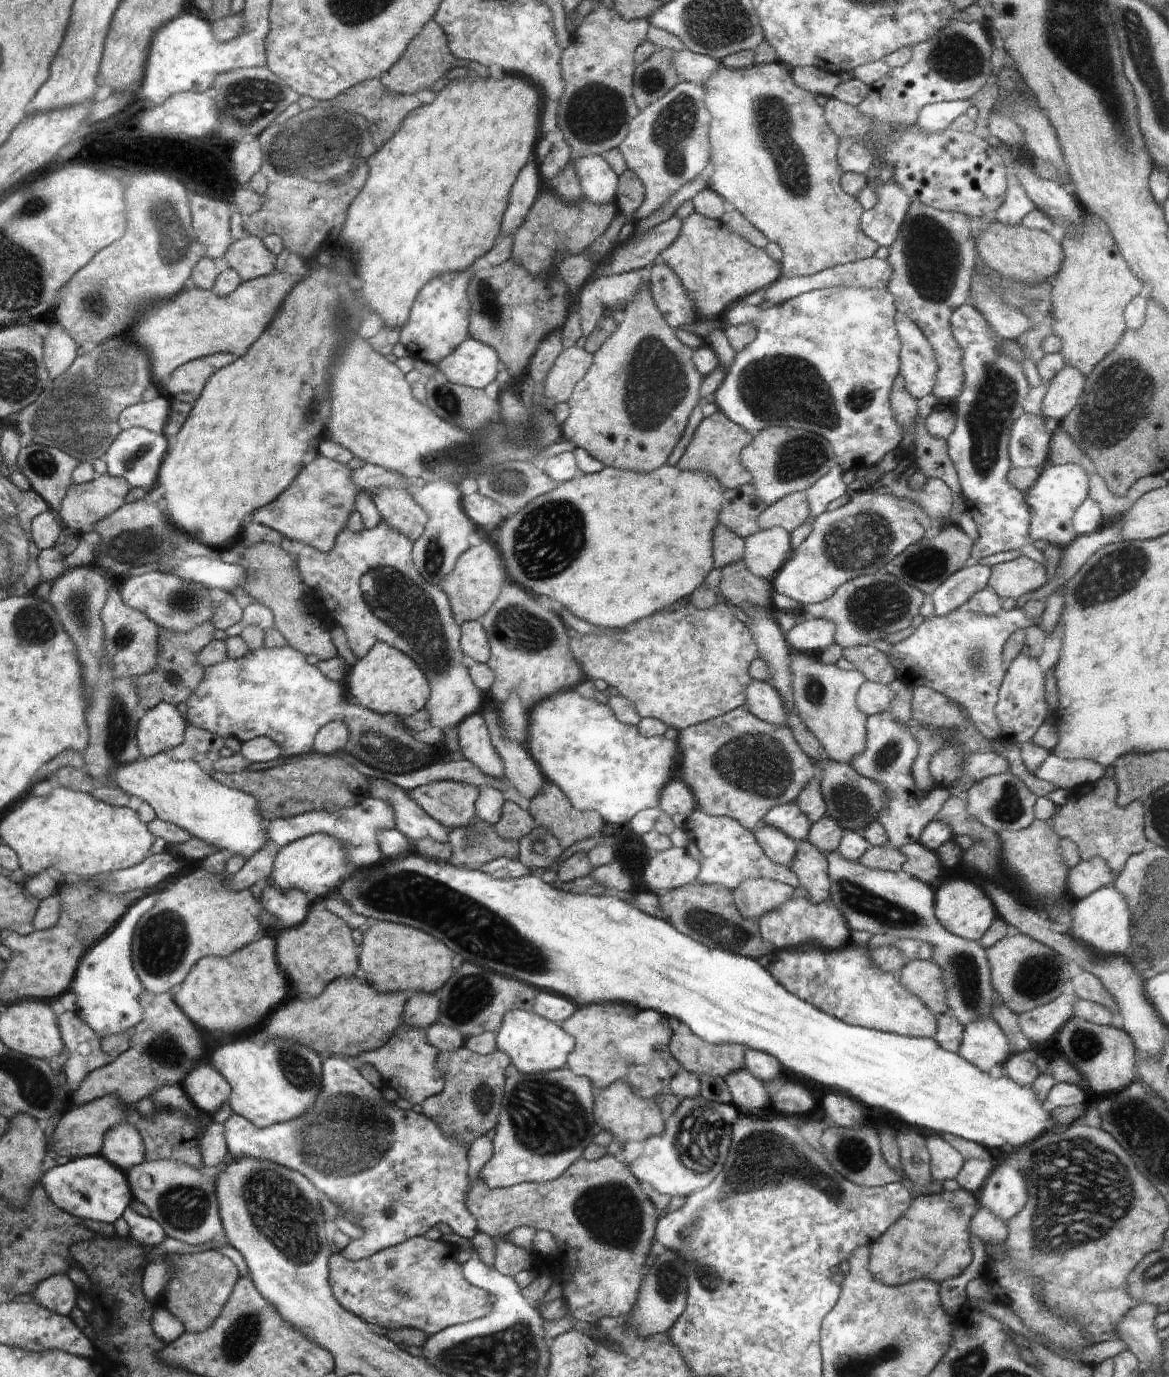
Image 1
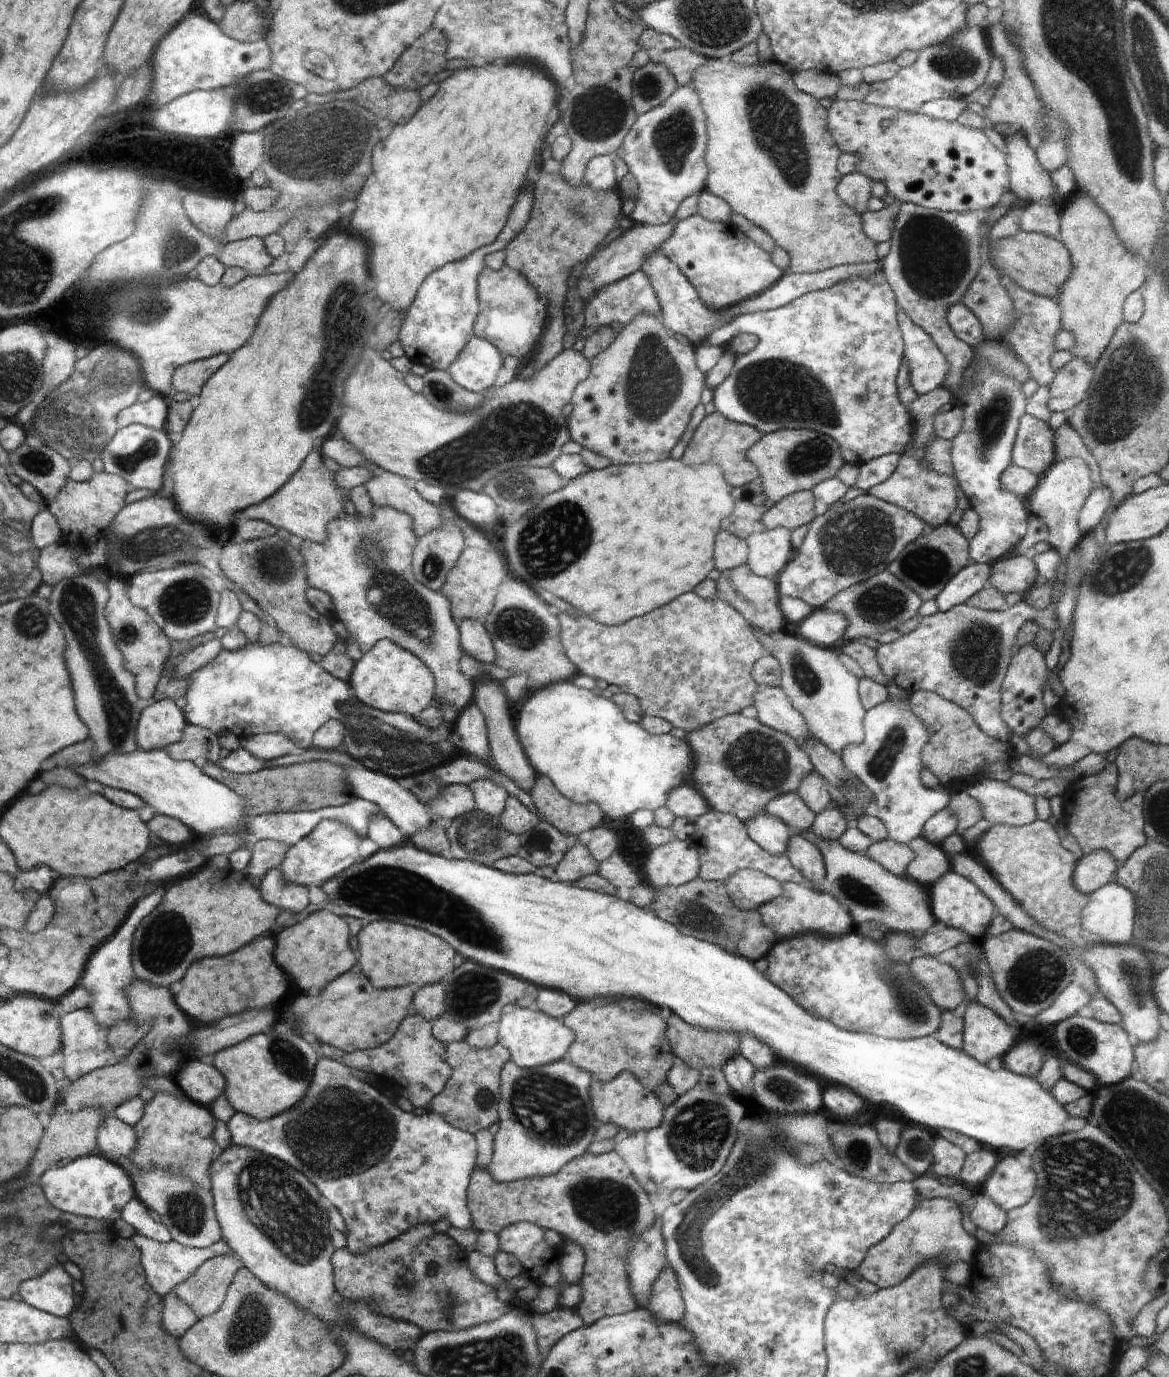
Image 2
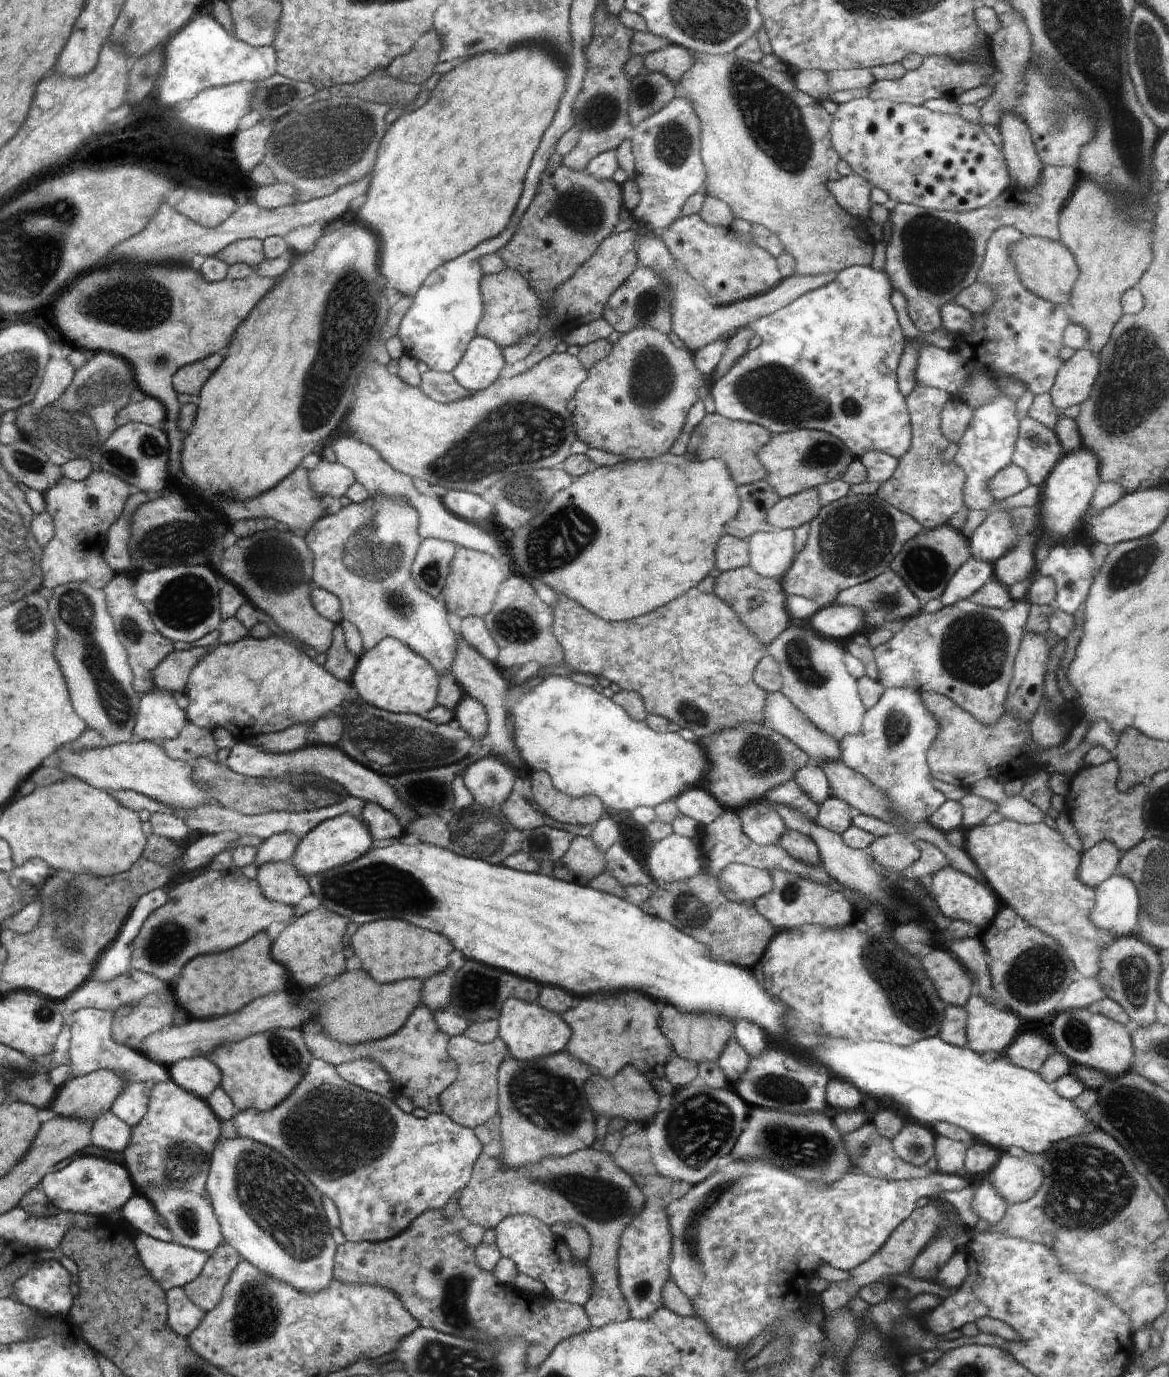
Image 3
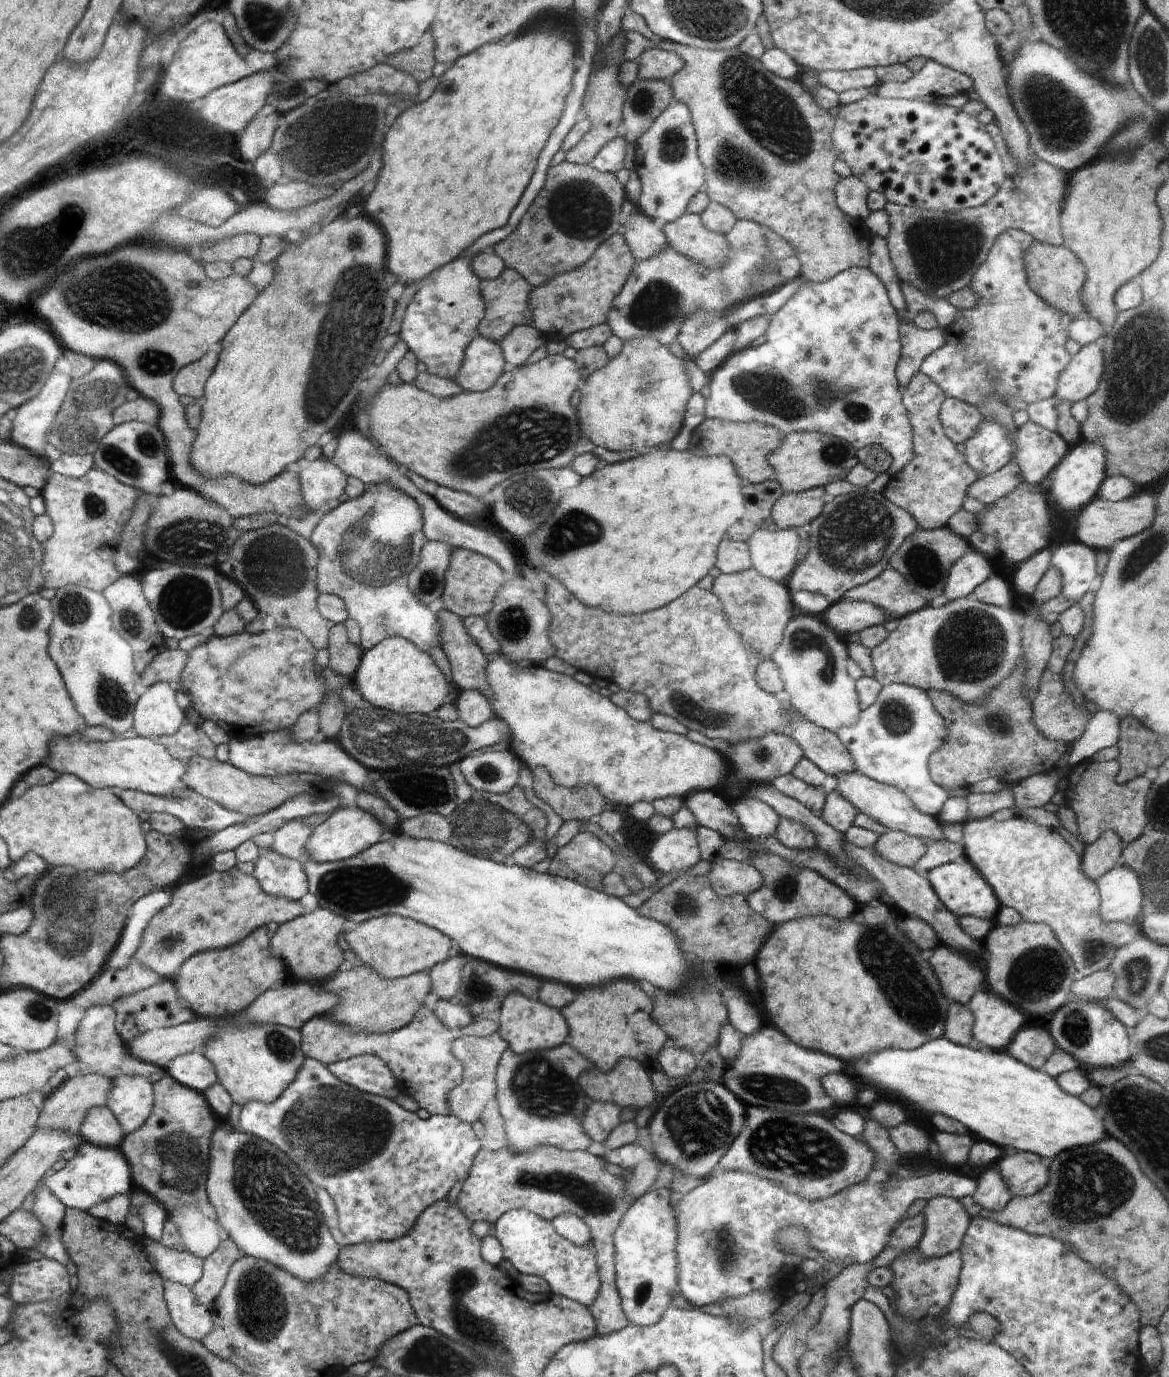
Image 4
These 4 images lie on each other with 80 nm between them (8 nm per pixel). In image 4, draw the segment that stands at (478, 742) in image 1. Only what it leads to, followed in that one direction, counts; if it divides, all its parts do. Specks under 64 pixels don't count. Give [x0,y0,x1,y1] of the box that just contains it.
[455,690,494,727]

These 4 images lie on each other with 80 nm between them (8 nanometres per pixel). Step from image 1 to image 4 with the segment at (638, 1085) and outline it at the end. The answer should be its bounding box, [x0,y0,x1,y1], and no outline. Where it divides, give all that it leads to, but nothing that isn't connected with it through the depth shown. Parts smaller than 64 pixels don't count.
[564,980,669,1073]

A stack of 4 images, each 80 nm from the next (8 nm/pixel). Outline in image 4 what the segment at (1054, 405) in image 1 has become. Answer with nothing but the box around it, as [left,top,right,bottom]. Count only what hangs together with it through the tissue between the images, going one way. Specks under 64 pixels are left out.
[1056,344,1104,404]

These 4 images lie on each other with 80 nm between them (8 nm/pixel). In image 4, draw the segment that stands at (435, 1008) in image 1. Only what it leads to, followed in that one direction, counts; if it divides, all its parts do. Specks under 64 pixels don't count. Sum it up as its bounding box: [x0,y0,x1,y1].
[428,953,466,1001]

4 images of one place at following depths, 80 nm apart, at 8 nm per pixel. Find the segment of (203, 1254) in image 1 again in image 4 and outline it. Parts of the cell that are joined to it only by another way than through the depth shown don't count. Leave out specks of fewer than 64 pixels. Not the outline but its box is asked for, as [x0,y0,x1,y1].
[190,1237,244,1309]

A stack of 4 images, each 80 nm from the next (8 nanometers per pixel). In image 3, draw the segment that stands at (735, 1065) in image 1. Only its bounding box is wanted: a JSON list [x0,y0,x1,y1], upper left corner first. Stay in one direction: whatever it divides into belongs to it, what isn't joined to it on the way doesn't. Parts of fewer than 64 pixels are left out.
[662,1006,734,1064]

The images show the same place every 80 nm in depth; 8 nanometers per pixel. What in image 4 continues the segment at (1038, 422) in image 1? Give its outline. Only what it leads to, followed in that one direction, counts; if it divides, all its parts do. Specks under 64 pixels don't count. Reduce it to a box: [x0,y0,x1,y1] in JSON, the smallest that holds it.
[1016,420,1069,485]

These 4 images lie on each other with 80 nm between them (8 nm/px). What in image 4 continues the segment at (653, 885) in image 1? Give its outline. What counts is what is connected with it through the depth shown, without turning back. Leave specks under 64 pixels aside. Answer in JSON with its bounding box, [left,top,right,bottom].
[649,827,700,876]

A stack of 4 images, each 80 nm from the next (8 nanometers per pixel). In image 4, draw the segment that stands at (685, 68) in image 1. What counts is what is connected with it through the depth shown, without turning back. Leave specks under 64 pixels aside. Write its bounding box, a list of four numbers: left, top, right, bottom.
[638,47,685,82]

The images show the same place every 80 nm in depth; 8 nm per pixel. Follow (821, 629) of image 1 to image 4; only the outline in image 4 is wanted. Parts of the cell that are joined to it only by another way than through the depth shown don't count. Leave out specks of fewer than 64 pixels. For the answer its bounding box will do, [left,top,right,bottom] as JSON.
[824,598,889,632]

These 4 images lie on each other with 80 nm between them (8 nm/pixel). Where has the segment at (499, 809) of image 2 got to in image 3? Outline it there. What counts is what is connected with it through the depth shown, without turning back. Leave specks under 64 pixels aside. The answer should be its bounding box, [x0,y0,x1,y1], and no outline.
[463,754,516,809]

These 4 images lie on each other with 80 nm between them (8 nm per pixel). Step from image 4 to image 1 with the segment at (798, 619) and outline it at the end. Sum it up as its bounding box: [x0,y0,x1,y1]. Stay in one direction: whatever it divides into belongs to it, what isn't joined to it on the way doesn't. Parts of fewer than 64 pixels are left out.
[789,648,867,764]

